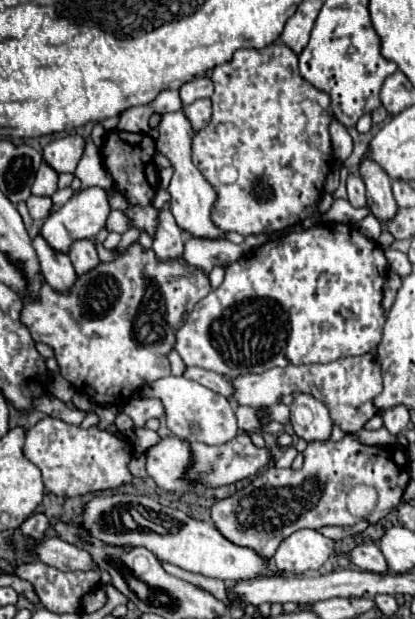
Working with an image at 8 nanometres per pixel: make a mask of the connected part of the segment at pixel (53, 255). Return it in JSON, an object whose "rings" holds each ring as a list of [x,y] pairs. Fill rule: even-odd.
{"rings":[[[37,235],[33,239],[33,249],[39,257],[39,265],[45,281],[57,291],[67,291],[77,279],[77,273],[69,261],[69,255],[51,249],[43,239],[43,235]]]}

